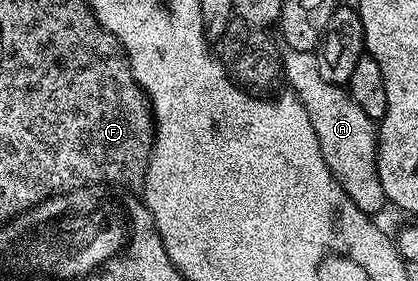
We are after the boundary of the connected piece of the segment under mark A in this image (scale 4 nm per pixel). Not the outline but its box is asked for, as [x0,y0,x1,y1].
[280,45,386,215]

